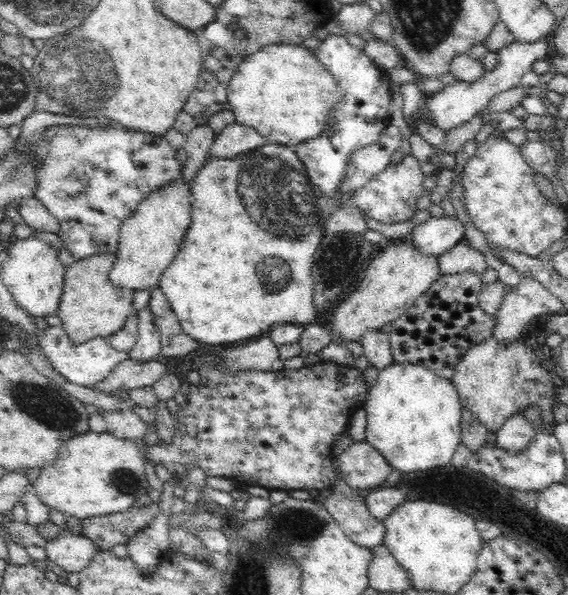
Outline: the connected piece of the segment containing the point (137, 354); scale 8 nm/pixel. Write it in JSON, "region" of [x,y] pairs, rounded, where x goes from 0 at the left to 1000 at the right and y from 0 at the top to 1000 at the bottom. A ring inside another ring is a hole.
{"region":[[[261,518],[248,519],[239,529],[245,538],[243,568],[238,580],[224,592],[224,605],[238,613],[252,613],[283,597],[282,565],[269,546],[269,529]]]}

